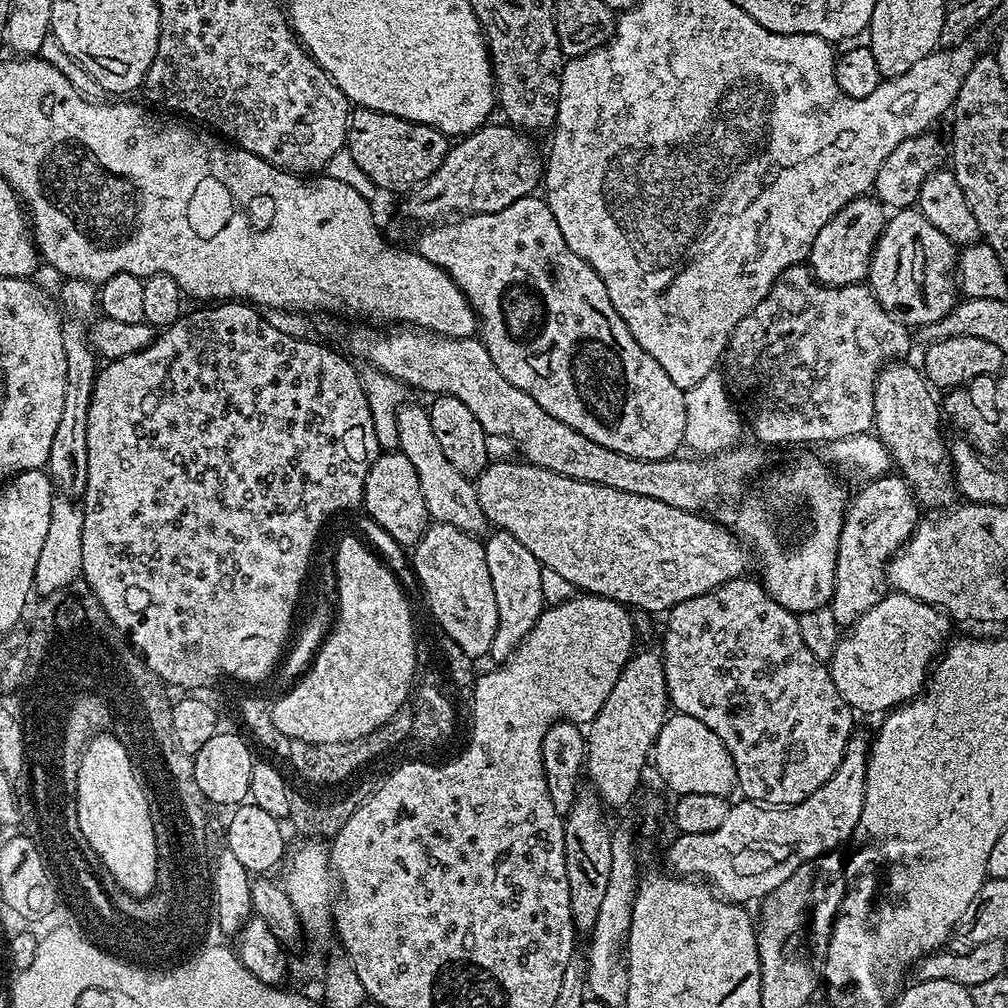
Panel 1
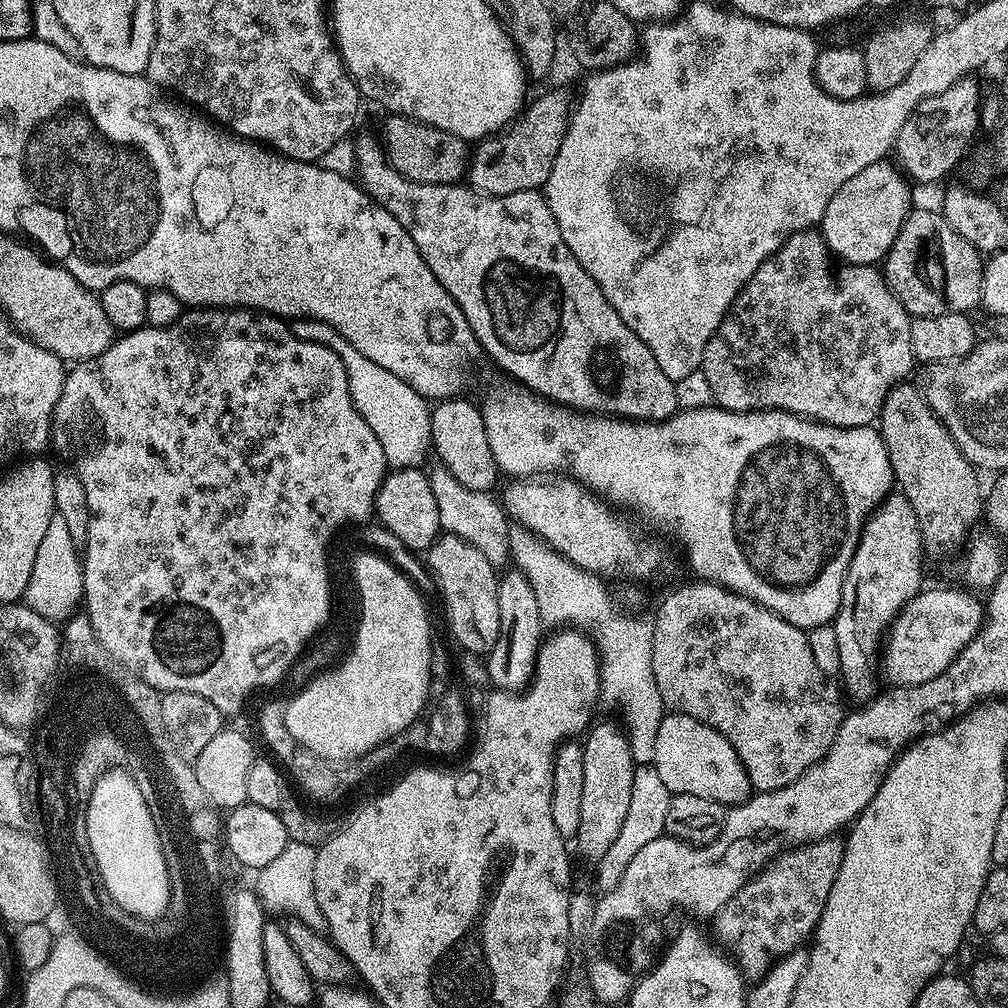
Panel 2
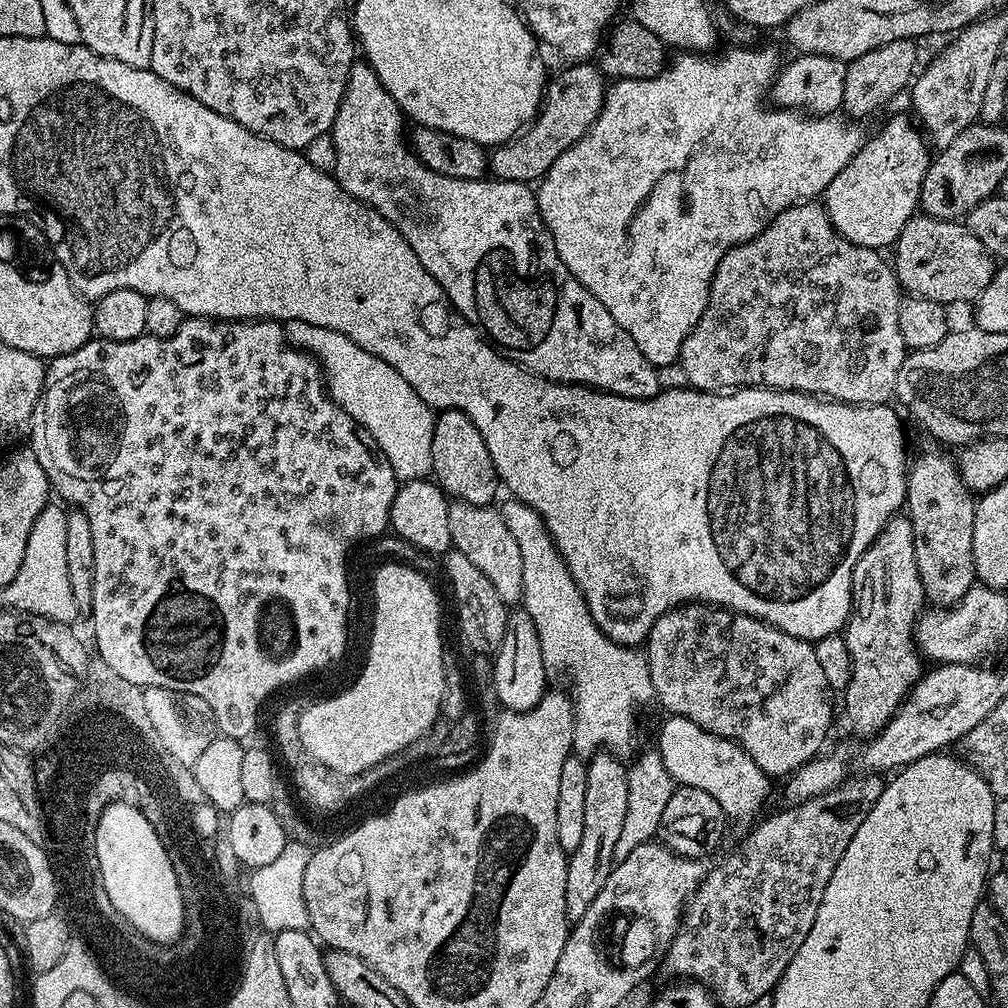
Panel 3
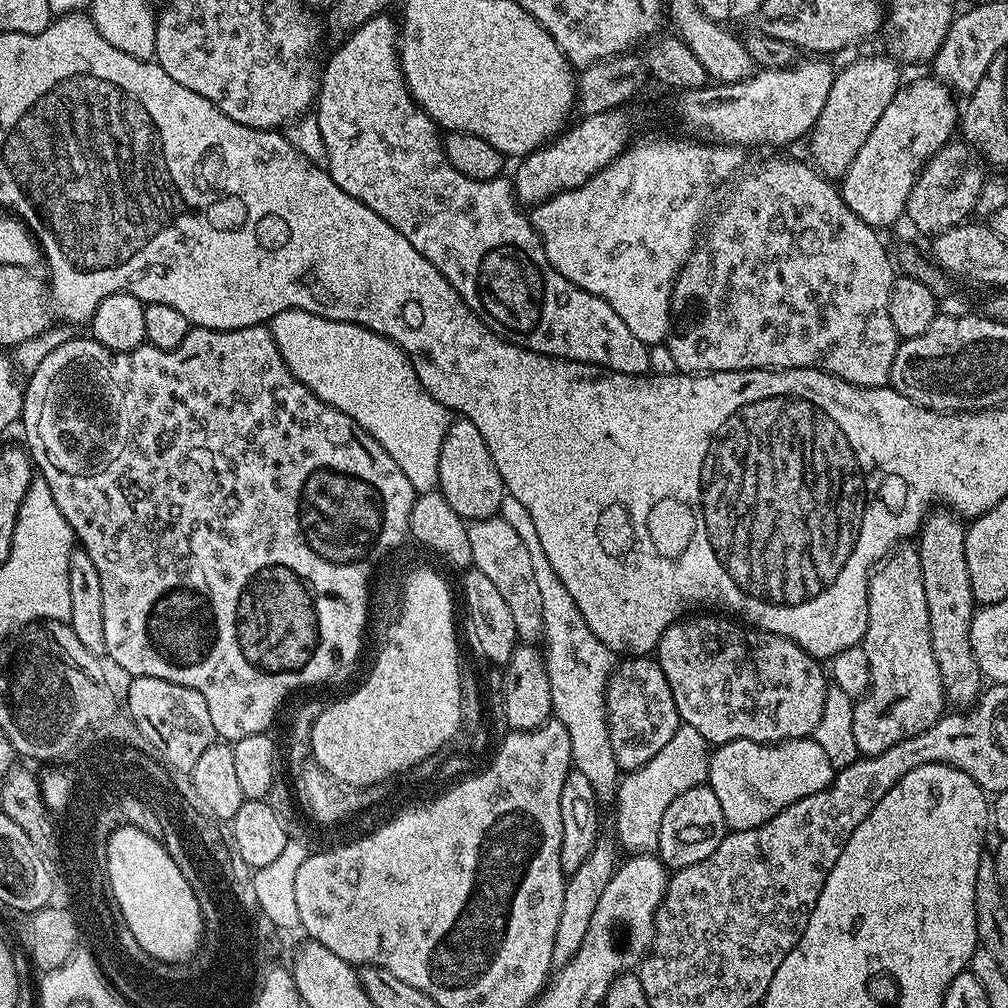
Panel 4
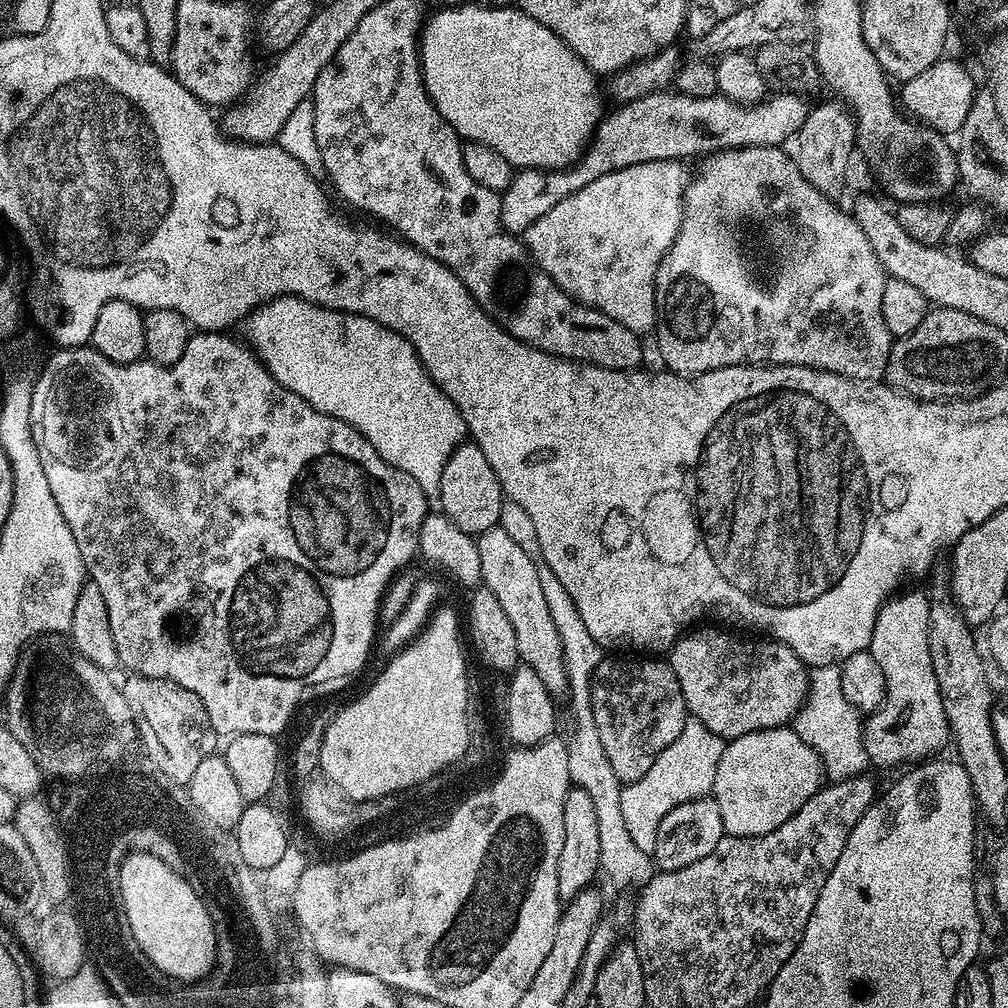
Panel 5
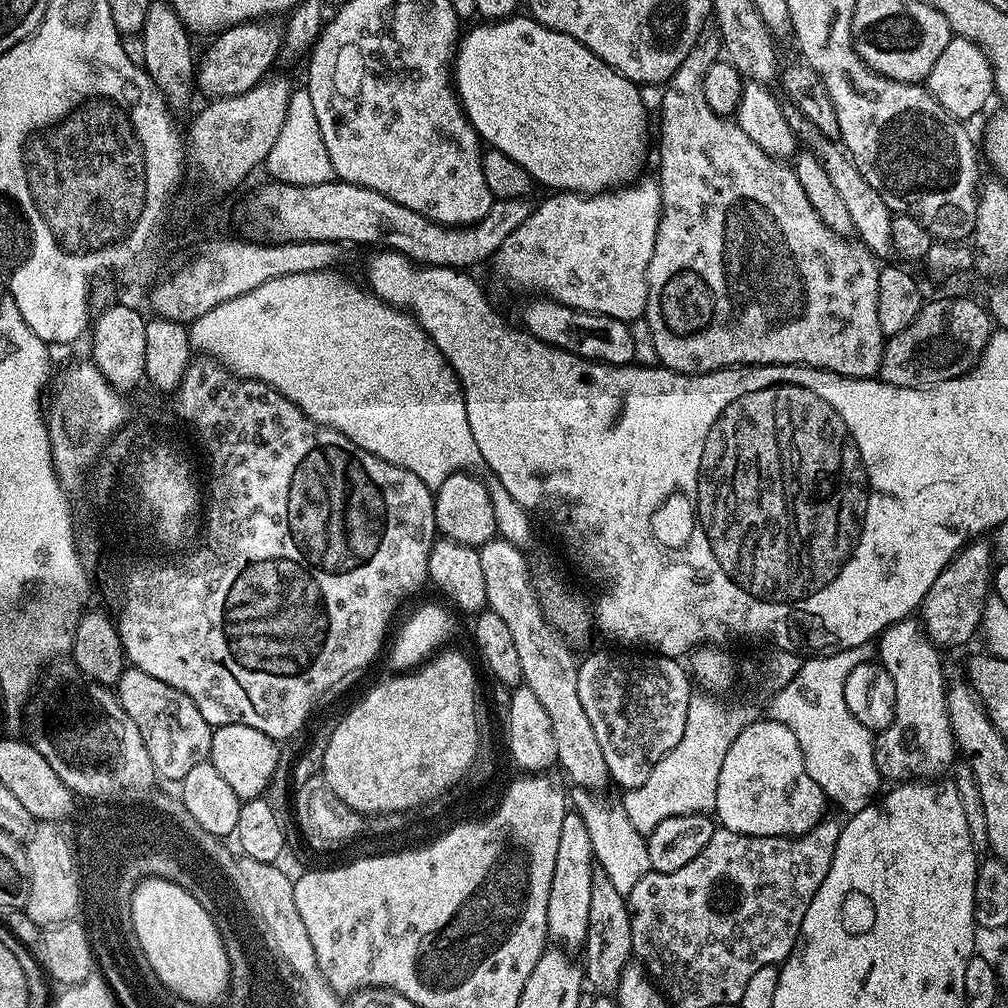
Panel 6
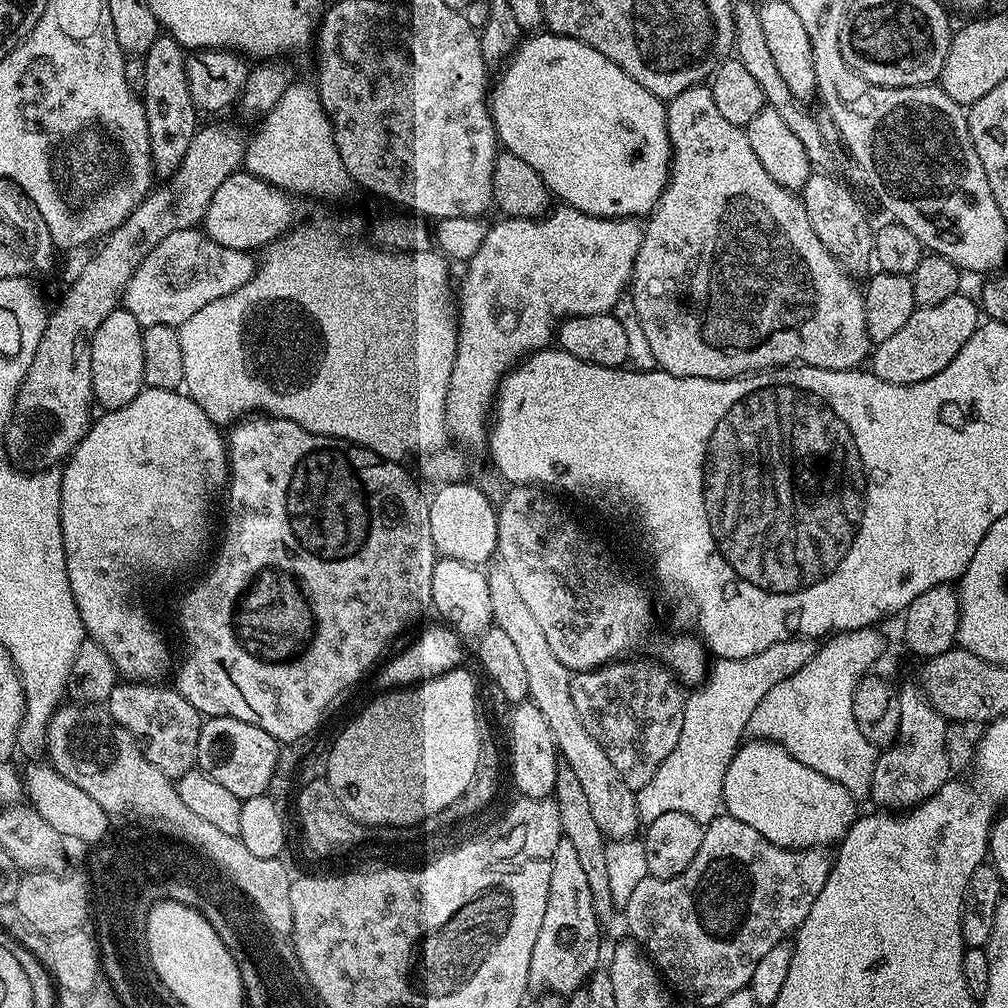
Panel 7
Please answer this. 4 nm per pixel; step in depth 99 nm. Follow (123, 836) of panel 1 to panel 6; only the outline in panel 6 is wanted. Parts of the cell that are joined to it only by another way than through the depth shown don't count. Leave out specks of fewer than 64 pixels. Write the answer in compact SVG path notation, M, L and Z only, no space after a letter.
M148 878L140 882L132 900L134 931L154 973L175 996L193 1006L215 1005L224 988L224 954L211 914L182 886L171 879Z

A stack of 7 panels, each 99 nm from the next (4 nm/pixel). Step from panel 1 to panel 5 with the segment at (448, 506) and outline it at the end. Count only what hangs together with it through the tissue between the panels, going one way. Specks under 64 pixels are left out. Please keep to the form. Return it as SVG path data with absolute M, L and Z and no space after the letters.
M502 527L486 530L475 537L478 546L478 559L482 562L480 575L483 587L498 598L506 618L510 618L510 626L514 626L514 642L518 642L520 664L534 670L538 678L546 685L546 690L553 697L563 697L568 690L566 662L562 654L562 638L558 638L558 630L554 627L554 618L546 607L546 598L542 594L542 586L538 579L538 570L534 570L534 562L522 551L522 546L506 534Z

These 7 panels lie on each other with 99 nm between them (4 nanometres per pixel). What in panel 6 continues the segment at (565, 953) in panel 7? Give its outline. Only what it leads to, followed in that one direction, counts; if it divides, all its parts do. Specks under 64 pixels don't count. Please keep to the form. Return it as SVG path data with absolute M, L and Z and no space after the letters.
M569 810L562 818L562 831L558 837L558 855L554 862L554 882L550 882L550 902L546 906L548 935L553 945L564 950L583 949L590 926L590 882L594 857L590 846L590 833L580 813Z

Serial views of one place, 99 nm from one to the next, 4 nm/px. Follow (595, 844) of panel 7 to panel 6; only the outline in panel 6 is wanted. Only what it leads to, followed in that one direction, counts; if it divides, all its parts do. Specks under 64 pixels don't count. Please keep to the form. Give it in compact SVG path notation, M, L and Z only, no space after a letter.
M599 866L592 869L590 882L590 926L588 937L582 949L582 967L589 985L592 984L597 993L615 993L618 982L622 978L622 970L633 959L632 939L630 938L630 914L625 896L618 894L617 888L610 883L610 874Z

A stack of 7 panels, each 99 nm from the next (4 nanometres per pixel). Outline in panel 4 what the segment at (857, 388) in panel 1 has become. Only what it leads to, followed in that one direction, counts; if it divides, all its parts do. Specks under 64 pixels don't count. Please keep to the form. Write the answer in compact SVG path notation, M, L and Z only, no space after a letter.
M772 160L769 164L764 164L757 170L753 176L748 176L736 189L732 192L732 197L728 200L724 212L720 212L716 216L716 221L712 224L712 229L708 232L708 237L693 251L692 255L684 262L683 268L676 274L676 279L672 281L672 299L670 301L670 327L666 337L666 343L670 354L674 354L674 362L677 369L684 374L703 374L705 372L737 372L738 370L746 370L747 368L818 368L821 372L829 372L832 376L842 378L846 382L856 384L860 388L882 388L888 384L890 378L890 366L894 362L894 354L898 337L894 330L894 322L890 322L890 310L888 303L890 302L890 290L892 289L892 281L894 279L894 271L892 272L892 260L888 257L888 252L884 249L884 244L880 241L881 233L877 229L871 228L866 222L862 222L860 218L853 214L846 206L846 202L840 196L839 187L831 179L825 178L816 171L815 167L809 166L807 163L799 164L796 160Z

